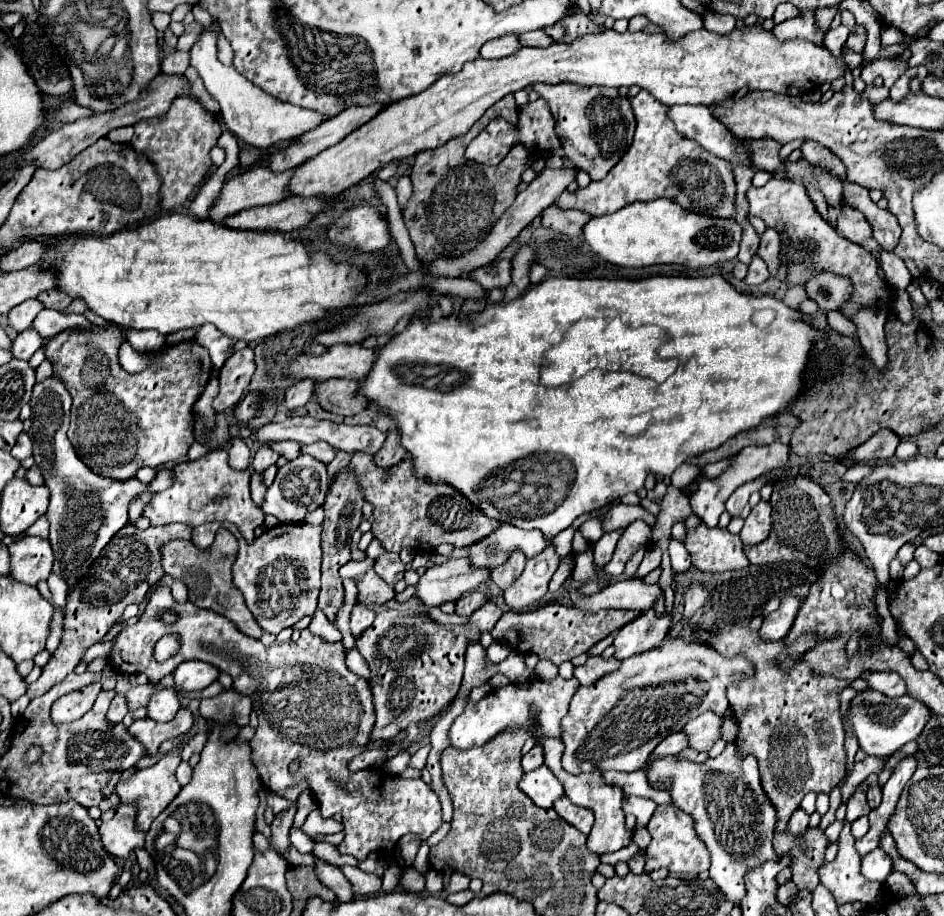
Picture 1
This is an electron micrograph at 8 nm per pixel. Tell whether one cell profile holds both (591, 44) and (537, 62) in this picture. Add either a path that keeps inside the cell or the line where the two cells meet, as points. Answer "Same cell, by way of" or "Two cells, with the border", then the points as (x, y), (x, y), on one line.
Same cell, by way of (550, 58)

